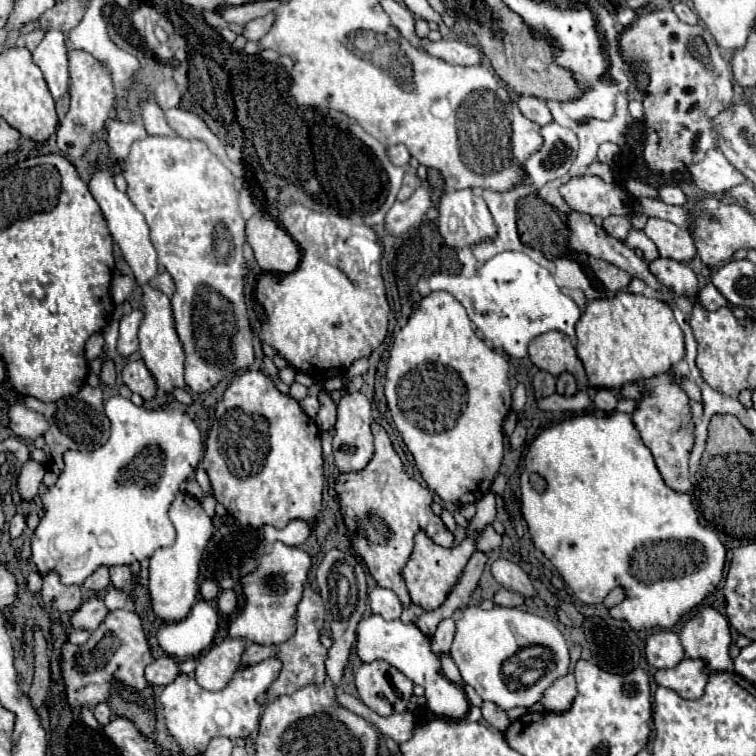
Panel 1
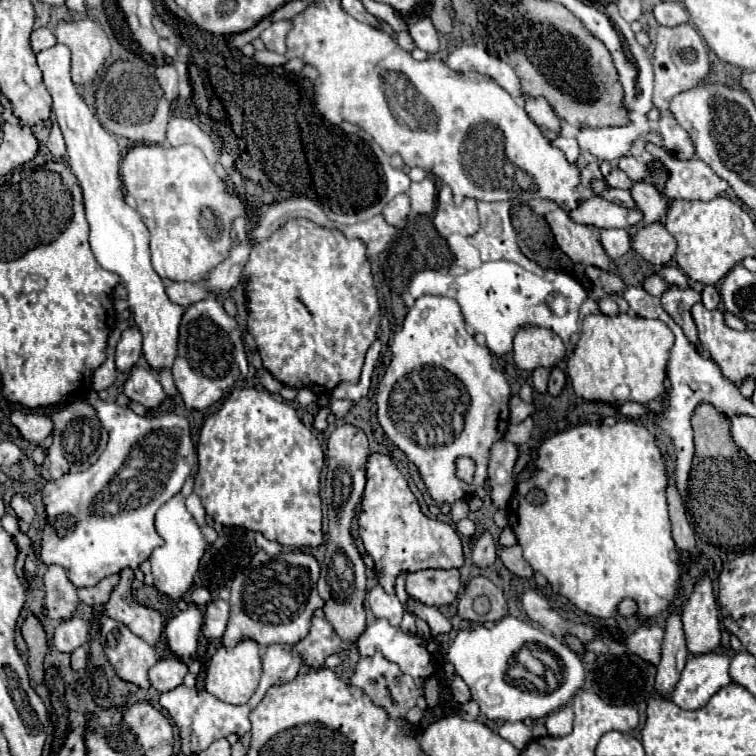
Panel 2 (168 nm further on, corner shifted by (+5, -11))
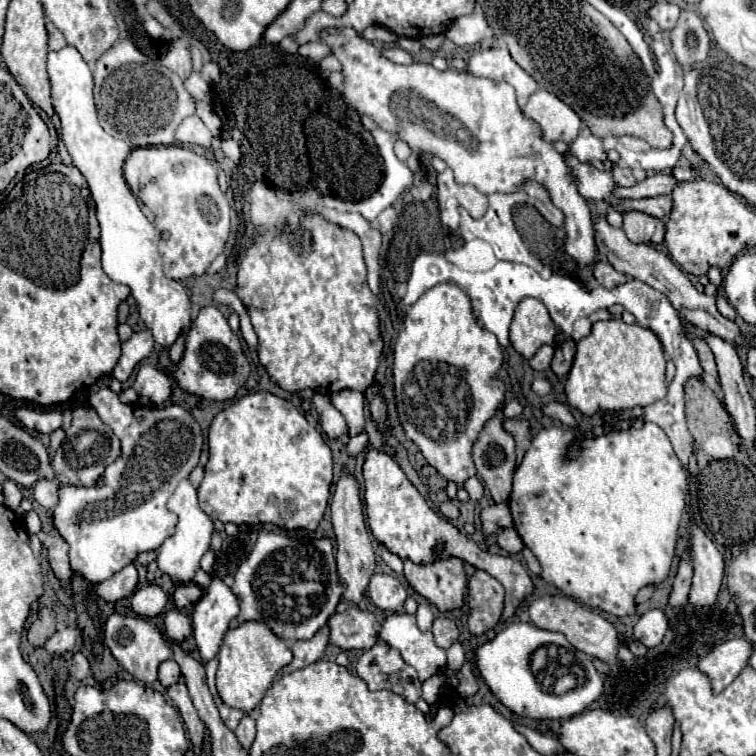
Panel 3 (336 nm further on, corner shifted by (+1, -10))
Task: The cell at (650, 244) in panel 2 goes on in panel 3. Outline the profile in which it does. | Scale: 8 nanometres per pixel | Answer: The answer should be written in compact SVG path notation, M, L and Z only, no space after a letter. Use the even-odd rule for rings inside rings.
M629 211L623 215L623 231L629 241L633 243L645 243L645 245L661 245L665 237L665 225L661 219L655 219L651 215L639 213L639 211ZM651 225L653 231L651 231Z

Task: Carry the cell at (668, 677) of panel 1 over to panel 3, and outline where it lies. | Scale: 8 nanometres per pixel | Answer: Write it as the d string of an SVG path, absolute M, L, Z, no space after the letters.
M743 637L723 641L705 657L699 659L697 669L709 677L711 689L717 695L741 673L741 669L747 665L751 651L753 647Z

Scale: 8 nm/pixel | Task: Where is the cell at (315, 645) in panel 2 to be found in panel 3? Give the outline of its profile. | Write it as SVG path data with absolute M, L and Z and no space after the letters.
M351 605L345 613L333 613L329 617L329 643L341 647L343 651L349 649L371 649L377 643L375 631L375 617L369 611L363 611Z

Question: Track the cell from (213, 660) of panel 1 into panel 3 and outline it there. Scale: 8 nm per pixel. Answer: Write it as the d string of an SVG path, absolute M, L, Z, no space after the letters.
M243 623L235 629L229 629L219 651L217 693L227 707L253 711L259 707L265 689L279 677L279 667L285 667L289 661L289 647L283 639L273 635L265 623Z

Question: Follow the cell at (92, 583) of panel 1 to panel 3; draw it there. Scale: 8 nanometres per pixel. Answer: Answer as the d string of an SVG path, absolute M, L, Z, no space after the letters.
M127 565L123 567L119 573L115 573L111 579L101 581L95 585L95 593L105 599L105 601L119 601L127 595L131 595L137 587L137 569L135 565Z

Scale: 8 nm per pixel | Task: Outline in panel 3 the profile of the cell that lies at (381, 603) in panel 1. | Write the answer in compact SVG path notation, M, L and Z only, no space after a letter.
M375 573L369 583L369 597L371 601L383 611L401 611L407 599L407 591L403 583L391 575Z

